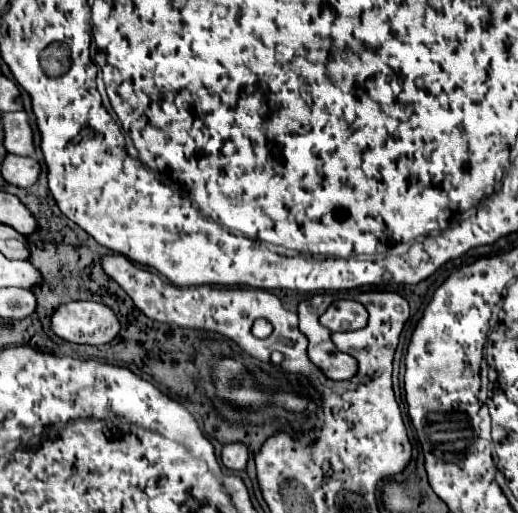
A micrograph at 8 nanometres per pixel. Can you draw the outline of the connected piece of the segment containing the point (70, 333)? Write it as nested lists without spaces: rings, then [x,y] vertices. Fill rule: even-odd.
[[[75,301],[59,305],[51,315],[51,331],[75,345],[105,345],[119,333],[115,313],[95,301]]]

